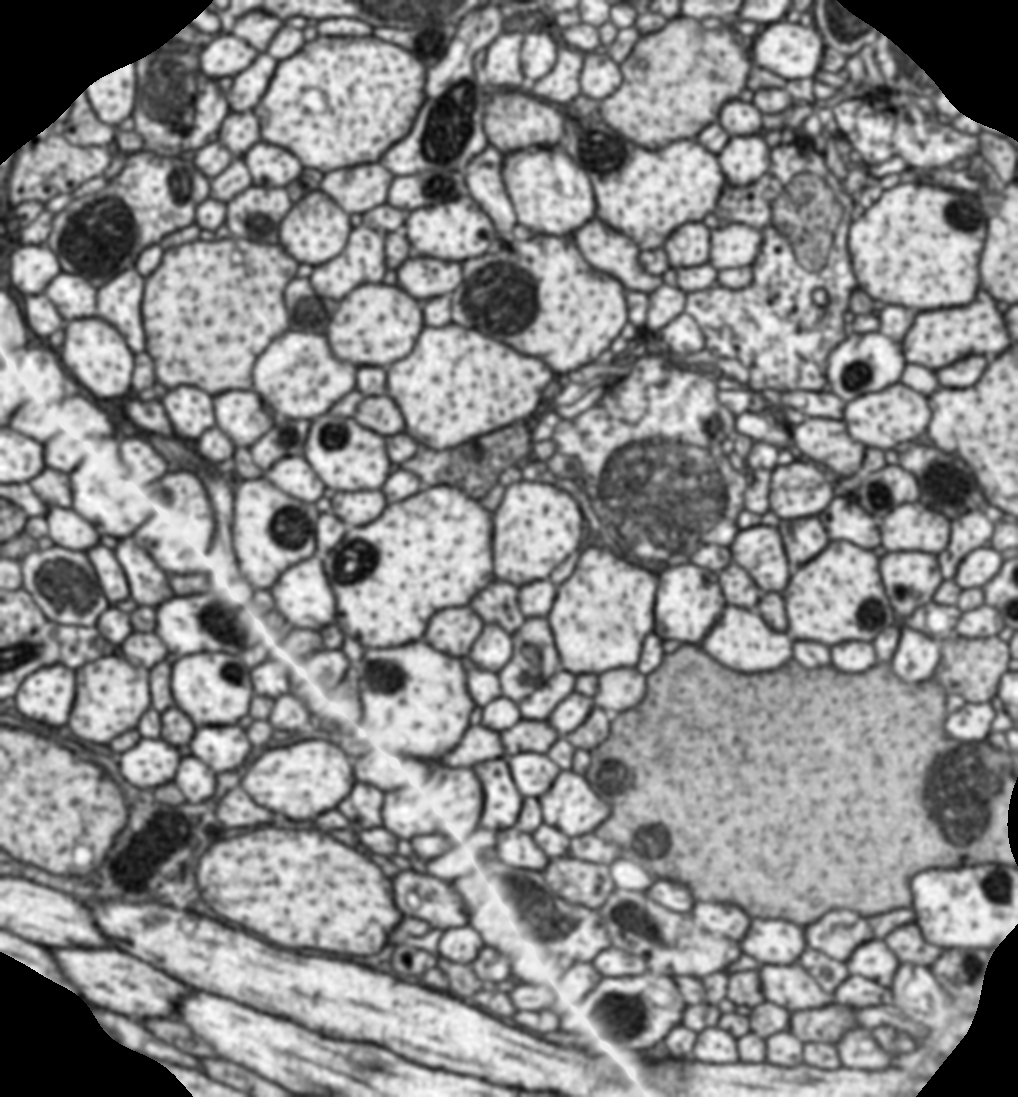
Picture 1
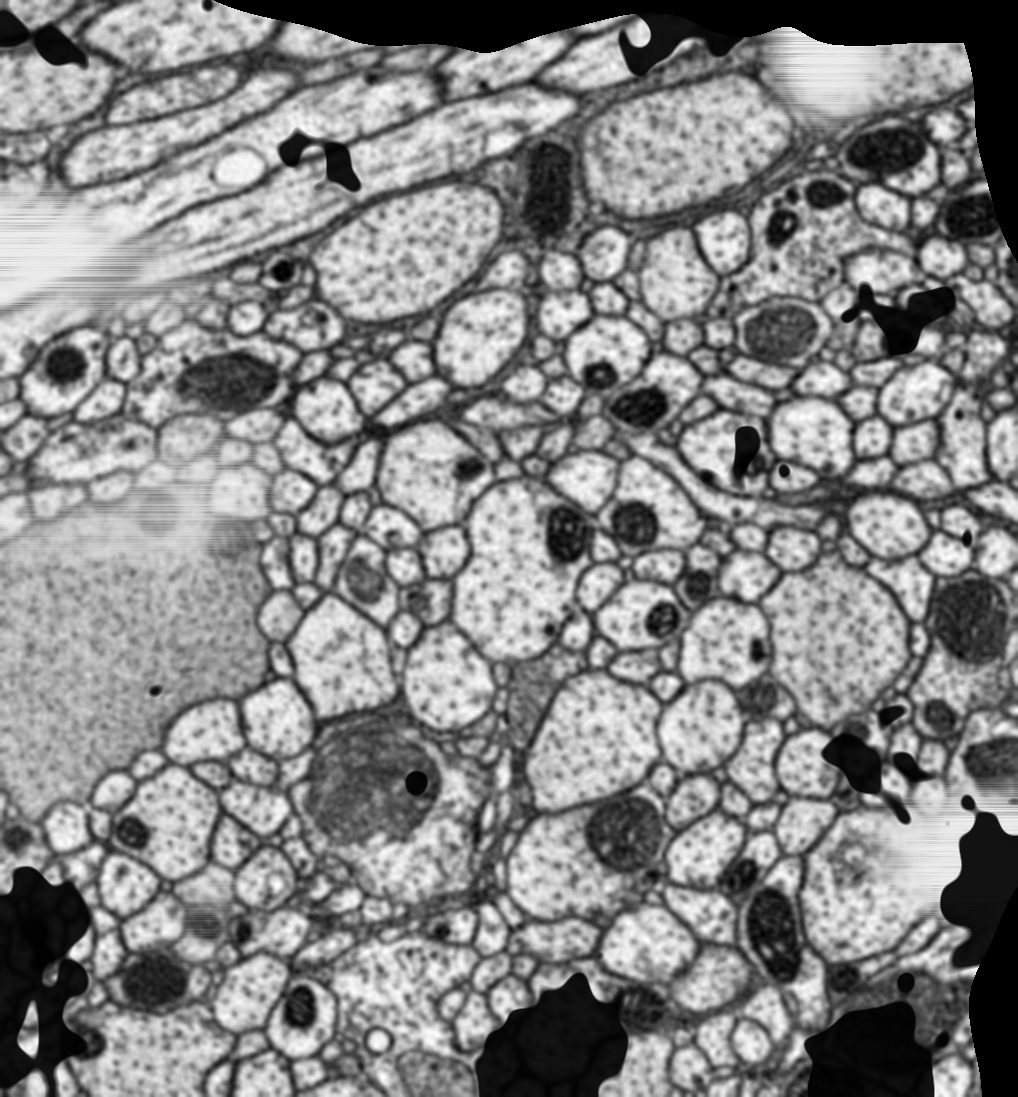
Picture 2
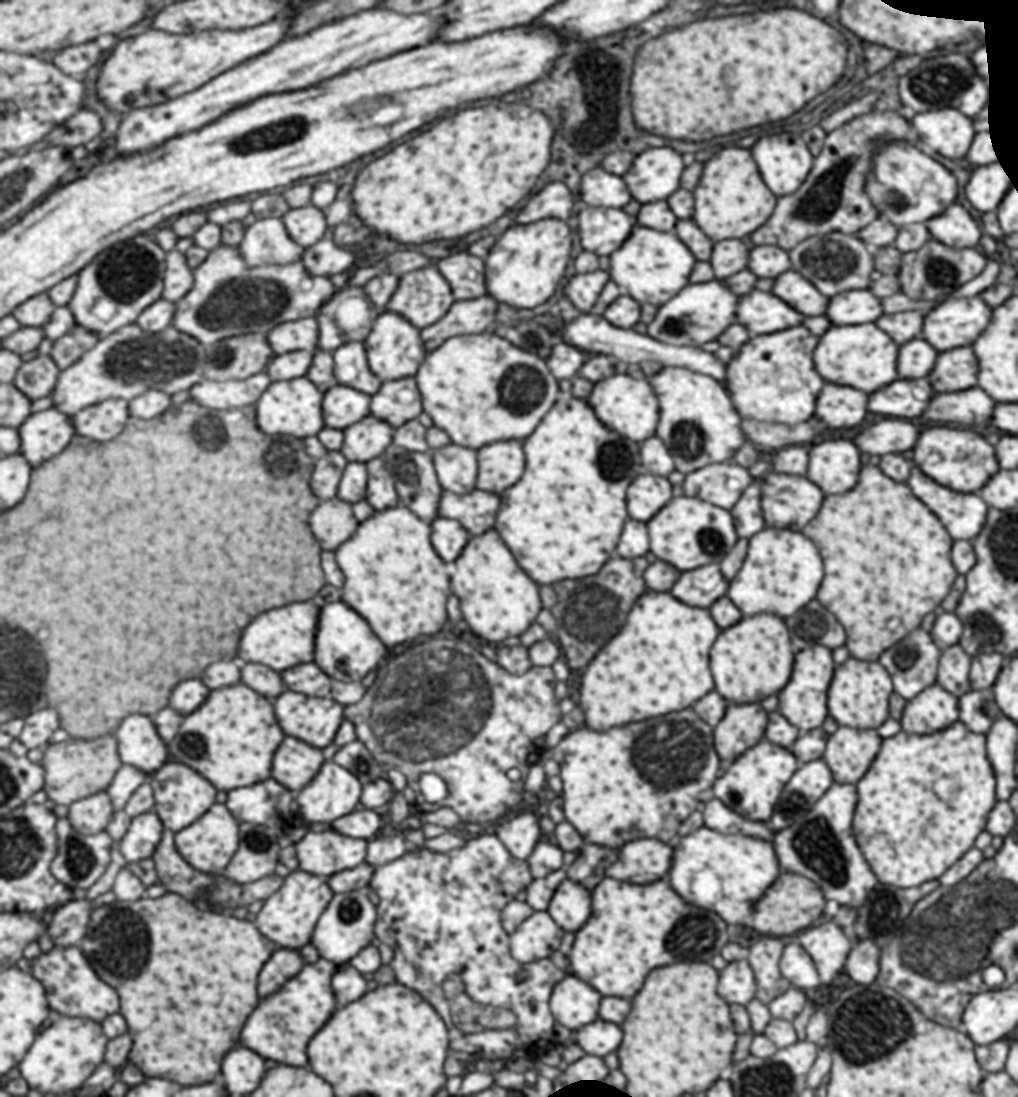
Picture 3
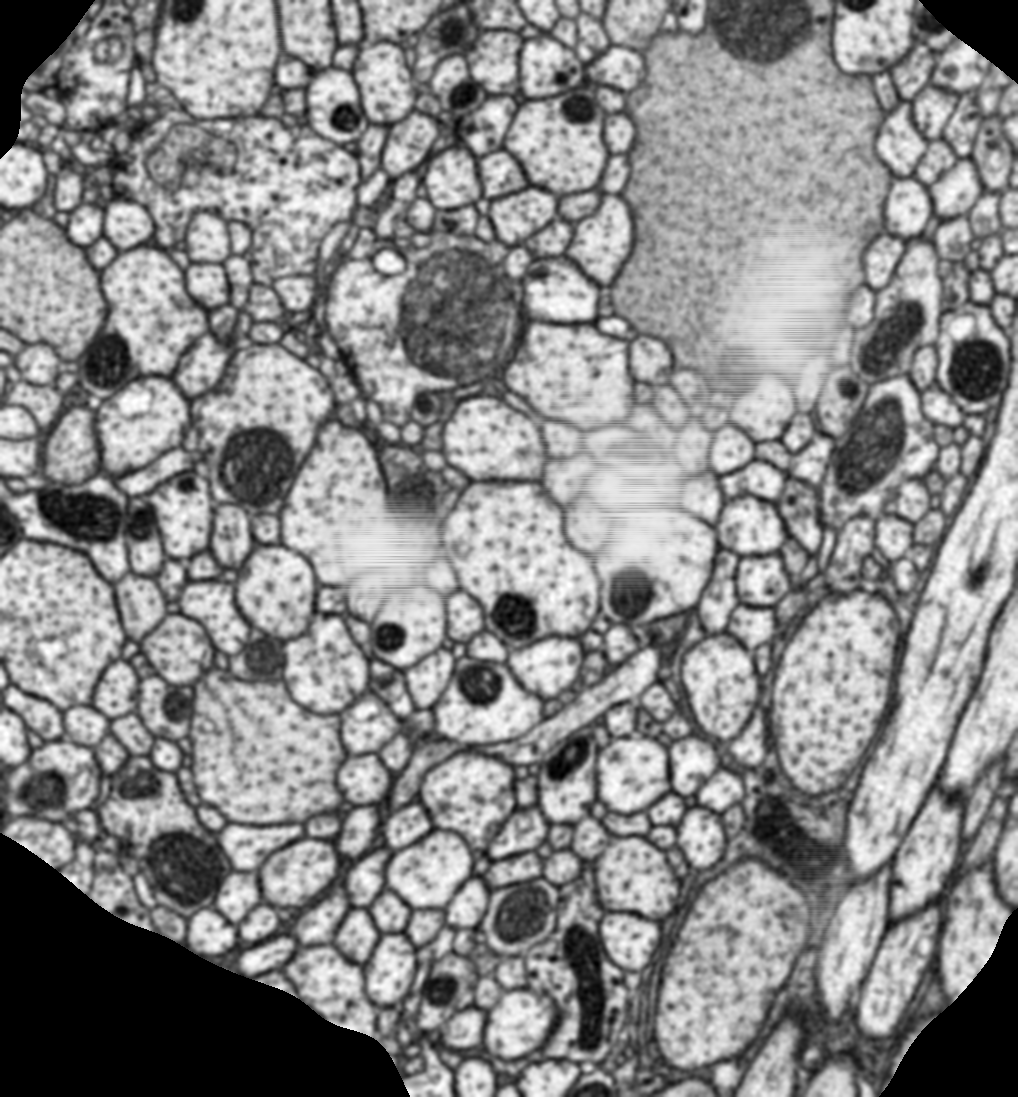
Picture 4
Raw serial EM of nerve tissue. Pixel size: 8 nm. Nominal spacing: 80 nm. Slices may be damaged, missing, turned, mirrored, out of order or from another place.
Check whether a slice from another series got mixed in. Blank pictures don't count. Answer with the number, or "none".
none

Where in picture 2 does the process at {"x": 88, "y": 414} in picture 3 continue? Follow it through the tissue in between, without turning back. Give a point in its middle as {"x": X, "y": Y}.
{"x": 50, "y": 503}

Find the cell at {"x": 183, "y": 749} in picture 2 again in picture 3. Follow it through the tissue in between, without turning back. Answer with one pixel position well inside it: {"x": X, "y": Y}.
{"x": 282, "y": 639}

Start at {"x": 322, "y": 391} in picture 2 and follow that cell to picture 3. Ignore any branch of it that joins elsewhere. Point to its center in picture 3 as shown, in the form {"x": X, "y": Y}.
{"x": 396, "y": 350}

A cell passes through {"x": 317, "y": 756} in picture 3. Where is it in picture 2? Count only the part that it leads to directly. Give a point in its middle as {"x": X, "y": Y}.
{"x": 234, "y": 844}

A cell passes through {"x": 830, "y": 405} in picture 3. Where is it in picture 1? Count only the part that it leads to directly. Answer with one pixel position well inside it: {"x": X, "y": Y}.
{"x": 147, "y": 464}

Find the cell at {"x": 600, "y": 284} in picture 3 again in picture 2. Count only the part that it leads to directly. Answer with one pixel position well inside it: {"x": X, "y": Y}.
{"x": 527, "y": 384}

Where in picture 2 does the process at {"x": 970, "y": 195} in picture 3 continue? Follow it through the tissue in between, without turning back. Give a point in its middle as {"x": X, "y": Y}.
{"x": 937, "y": 258}

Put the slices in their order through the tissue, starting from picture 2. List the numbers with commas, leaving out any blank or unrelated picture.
2, 1, 4, 3

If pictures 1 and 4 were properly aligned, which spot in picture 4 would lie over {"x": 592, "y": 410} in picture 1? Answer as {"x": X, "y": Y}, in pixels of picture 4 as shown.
{"x": 371, "y": 379}

